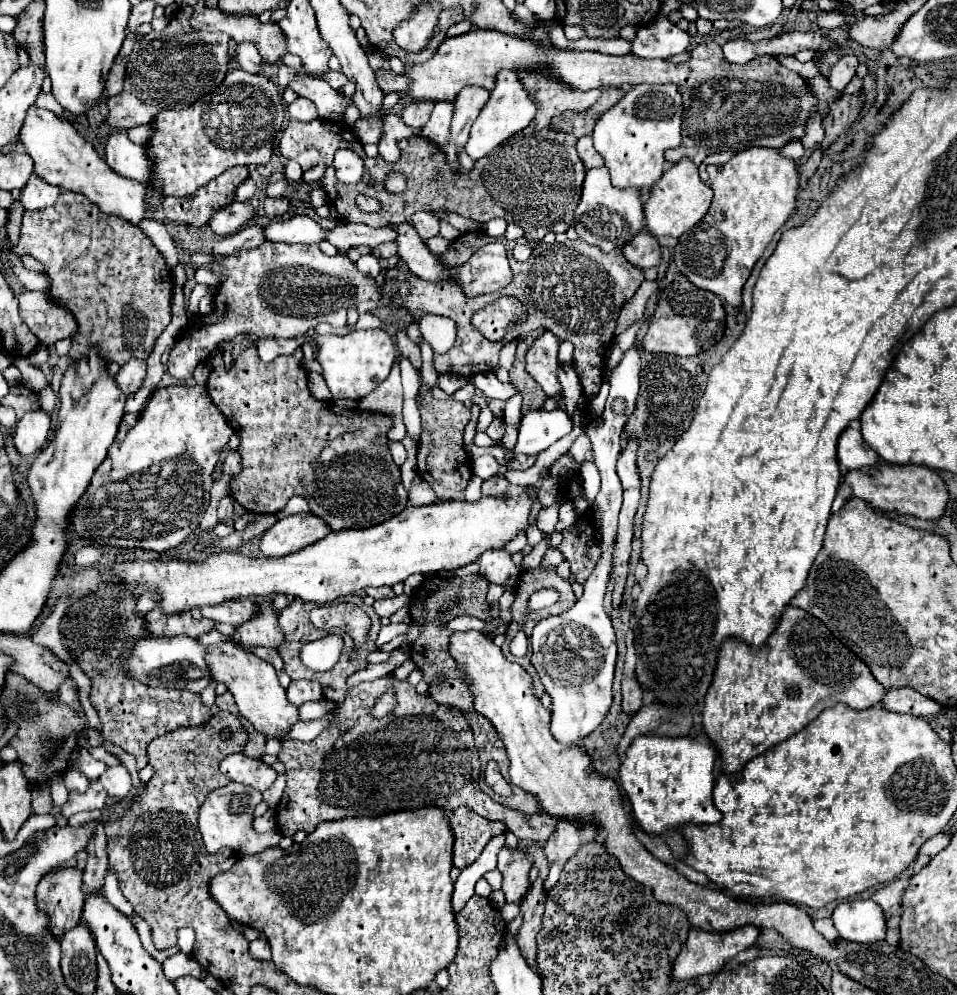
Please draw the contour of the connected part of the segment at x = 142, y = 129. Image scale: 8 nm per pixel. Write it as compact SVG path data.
M142 124L138 128L132 128L128 132L128 138L134 142L134 144L146 144L150 138L152 138L152 124Z

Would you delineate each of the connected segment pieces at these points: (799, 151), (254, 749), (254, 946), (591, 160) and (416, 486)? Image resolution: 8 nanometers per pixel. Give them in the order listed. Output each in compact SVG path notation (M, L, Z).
M792 142L790 146L782 148L780 152L782 152L782 156L786 156L786 158L792 158L792 160L800 162L800 158L804 156L804 146L802 146L802 142Z
M240 718L240 722L242 722L244 730L250 734L246 746L242 746L242 752L244 752L246 756L252 756L252 758L260 758L260 756L264 756L264 752L266 752L266 750L264 750L264 742L266 742L266 738L264 738L264 736L258 736L258 732L256 732L254 728L250 728L250 724L246 724L244 718Z
M260 938L260 940L252 940L250 942L250 954L258 960L270 960L270 944L268 940Z
M590 136L580 138L578 144L576 144L576 150L578 150L578 156L580 156L580 160L584 162L584 166L586 166L588 170L590 170L590 168L600 168L600 166L604 166L602 156L594 150Z
M414 478L412 488L410 488L410 502L412 506L426 506L426 504L438 502L438 496L434 494L434 490L428 486L426 480Z

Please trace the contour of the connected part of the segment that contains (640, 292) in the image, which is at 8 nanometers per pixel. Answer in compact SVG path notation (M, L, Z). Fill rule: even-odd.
M644 280L644 282L640 284L640 288L638 288L636 294L634 294L634 298L628 300L628 302L622 306L622 310L620 310L620 318L618 318L616 334L624 332L628 326L632 326L636 320L640 320L640 318L644 316L644 308L646 308L648 296L650 296L652 292L656 292L656 288L658 288L656 282L648 282L648 280Z

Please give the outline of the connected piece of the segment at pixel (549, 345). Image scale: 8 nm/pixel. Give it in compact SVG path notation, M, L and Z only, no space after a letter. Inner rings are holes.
M544 332L540 338L534 340L532 348L526 354L526 372L542 386L548 396L560 394L562 386L558 382L558 338L550 332Z

